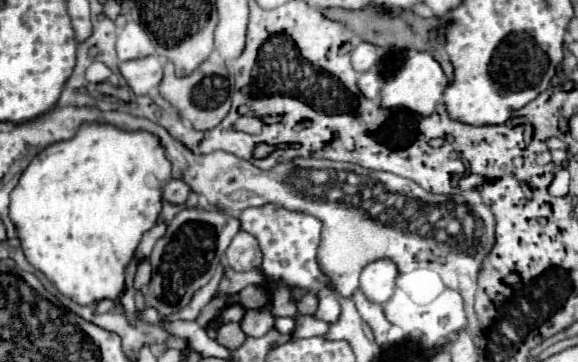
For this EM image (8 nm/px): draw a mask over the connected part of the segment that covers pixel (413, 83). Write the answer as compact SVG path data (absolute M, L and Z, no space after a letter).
M413 52L405 60L403 68L391 80L385 82L381 90L381 108L407 108L421 116L429 116L439 104L439 98L443 96L447 84L449 84L447 76L443 74L439 62L435 62L435 58L429 52Z

